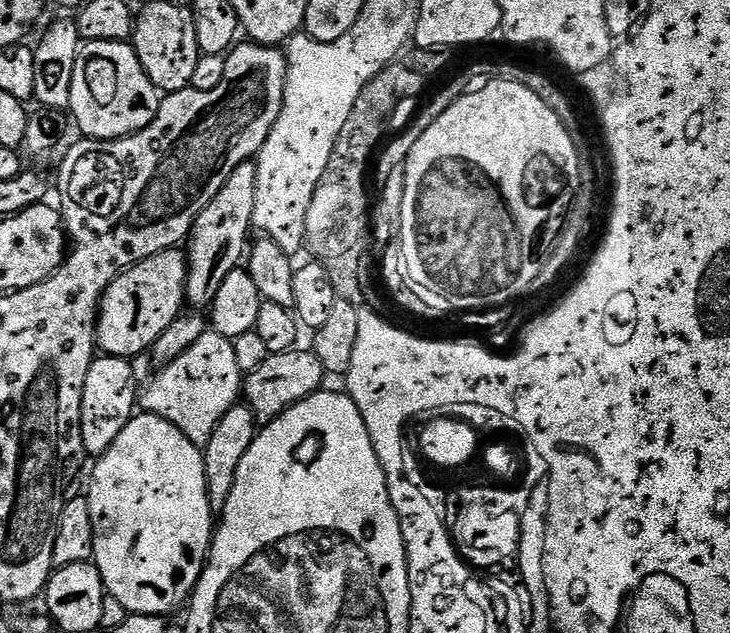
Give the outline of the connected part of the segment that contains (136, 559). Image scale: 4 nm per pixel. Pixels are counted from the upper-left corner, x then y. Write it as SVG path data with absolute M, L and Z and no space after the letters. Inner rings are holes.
M147 414L133 415L132 420L114 438L110 450L106 450L103 456L95 461L96 469L92 472L92 485L88 488L86 499L90 506L90 518L94 522L94 550L92 560L96 568L100 571L100 577L104 583L107 595L118 598L122 606L129 614L137 616L162 616L167 617L168 612L175 608L183 609L189 603L191 594L196 588L196 583L200 580L200 575L204 573L204 566L208 563L208 553L212 551L212 537L214 535L214 509L208 497L208 487L206 486L206 470L204 469L204 453L178 426L166 422L166 418L158 418Z

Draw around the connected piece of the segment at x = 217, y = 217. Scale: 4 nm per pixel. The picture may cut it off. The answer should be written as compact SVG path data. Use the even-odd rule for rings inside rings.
M249 162L238 166L238 170L234 170L234 174L226 178L226 186L222 186L222 190L214 194L210 206L206 206L202 214L198 214L186 241L188 257L186 300L193 309L211 309L214 298L218 294L218 286L222 286L226 274L241 267L246 256L246 245L249 243L248 231L253 231L254 228L252 215L254 214L255 197L256 165ZM244 243L246 243L245 248Z

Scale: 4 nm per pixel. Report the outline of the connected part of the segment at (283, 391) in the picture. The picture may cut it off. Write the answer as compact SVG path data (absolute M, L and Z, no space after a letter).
M293 350L290 352L274 352L268 355L266 362L258 366L258 370L247 373L242 380L242 396L252 413L256 415L257 425L269 424L288 408L312 396L325 387L326 373L322 362L311 350Z

